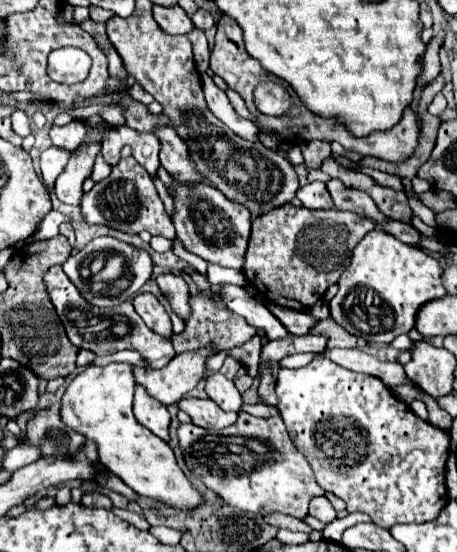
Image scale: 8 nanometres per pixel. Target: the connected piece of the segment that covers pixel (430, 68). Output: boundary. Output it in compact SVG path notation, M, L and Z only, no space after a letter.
M433 38L427 46L427 52L423 56L423 72L419 76L419 88L423 88L425 84L429 84L439 72L441 72L441 64L439 64L439 48L441 42L437 38Z

